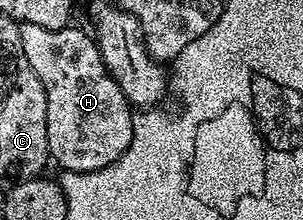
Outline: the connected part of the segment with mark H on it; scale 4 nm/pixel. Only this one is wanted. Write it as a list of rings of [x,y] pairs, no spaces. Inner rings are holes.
[[[40,24],[19,25],[20,40],[24,44],[24,56],[28,56],[28,64],[40,76],[46,93],[48,104],[48,148],[50,158],[62,165],[63,171],[92,172],[120,160],[124,152],[132,144],[132,124],[134,114],[130,101],[124,96],[120,84],[108,72],[102,54],[98,51],[98,43],[89,33],[74,30],[73,25],[63,30],[40,28]]]

